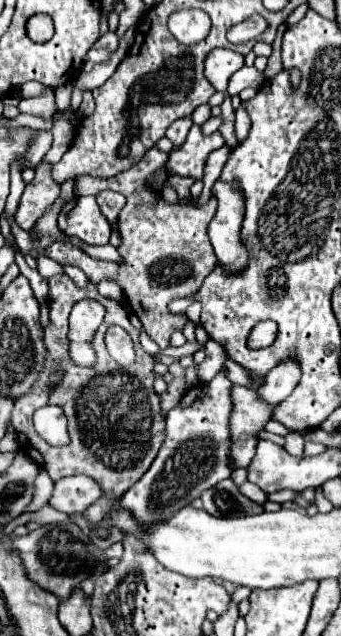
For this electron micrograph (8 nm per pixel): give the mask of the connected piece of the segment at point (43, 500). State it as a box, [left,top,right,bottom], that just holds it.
[26,469,54,513]

